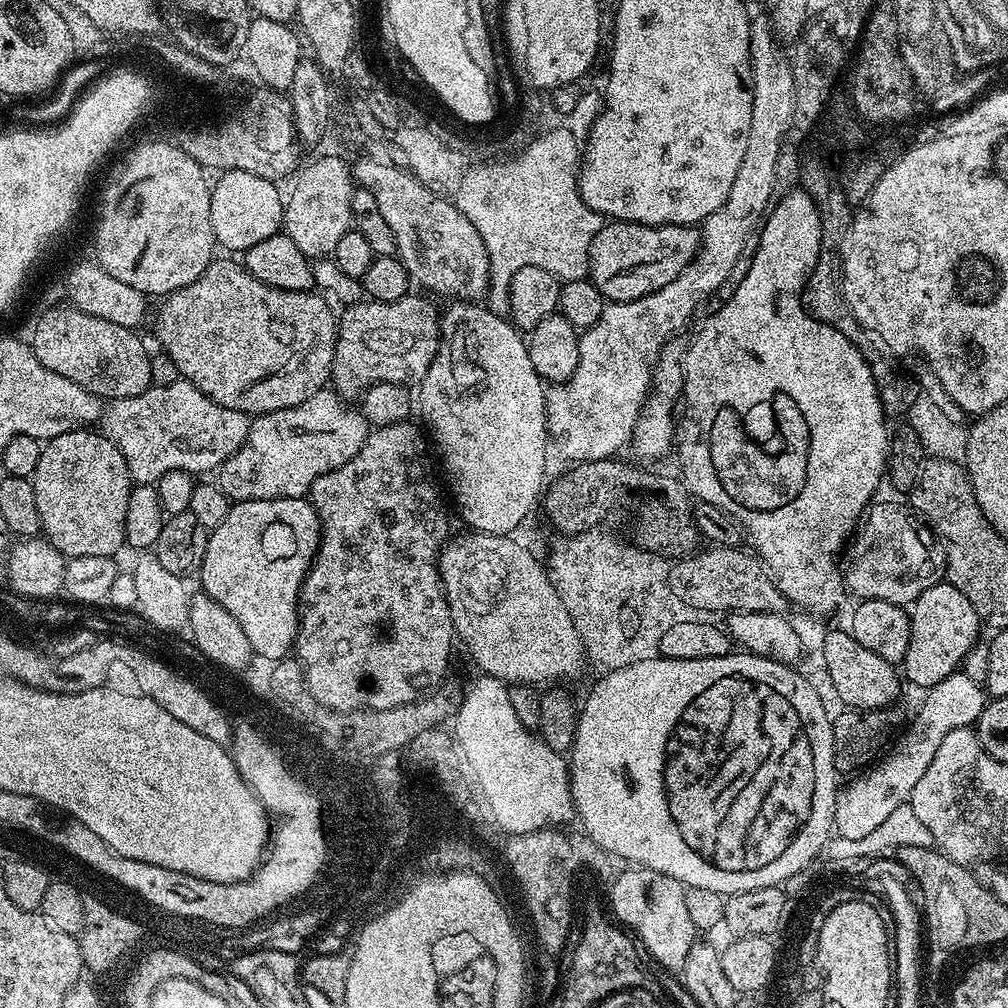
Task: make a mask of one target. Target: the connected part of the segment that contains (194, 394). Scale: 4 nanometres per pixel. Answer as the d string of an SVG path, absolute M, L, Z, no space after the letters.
M181 378L170 386L153 386L134 398L113 400L105 407L100 417L99 427L102 434L126 458L128 472L136 484L156 484L157 480L172 470L186 471L191 474L198 472L215 473L221 464L226 463L233 454L246 442L246 434L250 420L247 415L238 410L230 410L226 406L218 406L198 386Z

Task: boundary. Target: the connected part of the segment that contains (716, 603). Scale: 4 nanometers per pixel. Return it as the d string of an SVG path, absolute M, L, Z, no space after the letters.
M708 552L700 559L688 560L672 572L672 588L687 602L701 607L715 607L720 614L733 612L777 612L783 613L789 607L782 590L773 587L744 556L734 552Z

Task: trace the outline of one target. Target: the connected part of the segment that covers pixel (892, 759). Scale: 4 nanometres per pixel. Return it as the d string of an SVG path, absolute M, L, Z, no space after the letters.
M957 672L925 691L918 712L889 748L837 791L833 829L843 840L870 834L895 807L907 803L950 730L971 727L981 716L986 696L981 685Z

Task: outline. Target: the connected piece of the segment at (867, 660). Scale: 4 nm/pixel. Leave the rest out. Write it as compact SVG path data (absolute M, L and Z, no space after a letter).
M851 631L828 632L824 636L824 668L838 699L852 710L884 710L896 700L901 677L886 658L878 658L874 650L866 650L862 642L852 637Z

